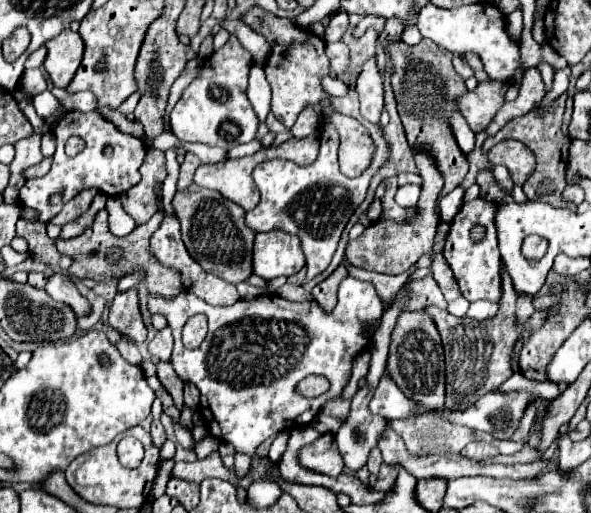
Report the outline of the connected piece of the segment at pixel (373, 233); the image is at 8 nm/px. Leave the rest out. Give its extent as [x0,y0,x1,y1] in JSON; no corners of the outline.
[346,154,442,274]

